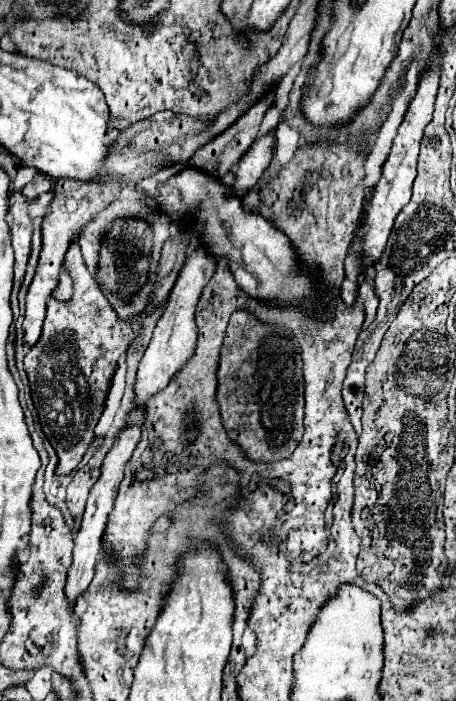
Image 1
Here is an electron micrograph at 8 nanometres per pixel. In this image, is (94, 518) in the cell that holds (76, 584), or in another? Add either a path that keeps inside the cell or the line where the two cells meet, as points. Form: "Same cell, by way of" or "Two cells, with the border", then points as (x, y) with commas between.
Same cell, by way of (88, 552)

